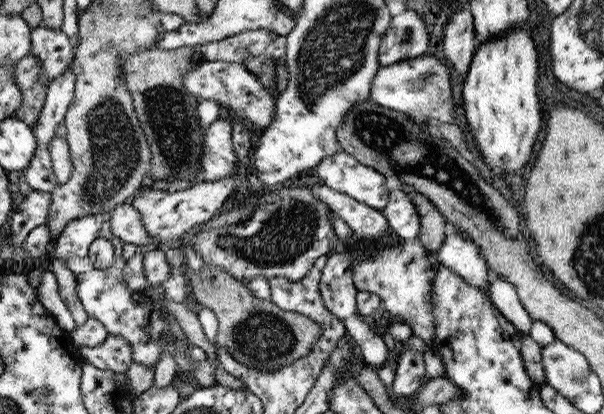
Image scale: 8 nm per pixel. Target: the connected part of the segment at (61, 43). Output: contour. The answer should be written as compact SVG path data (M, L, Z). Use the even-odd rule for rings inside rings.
M38 26L31 29L30 55L36 56L41 62L41 81L48 86L52 79L72 64L75 48L61 28L54 30Z

